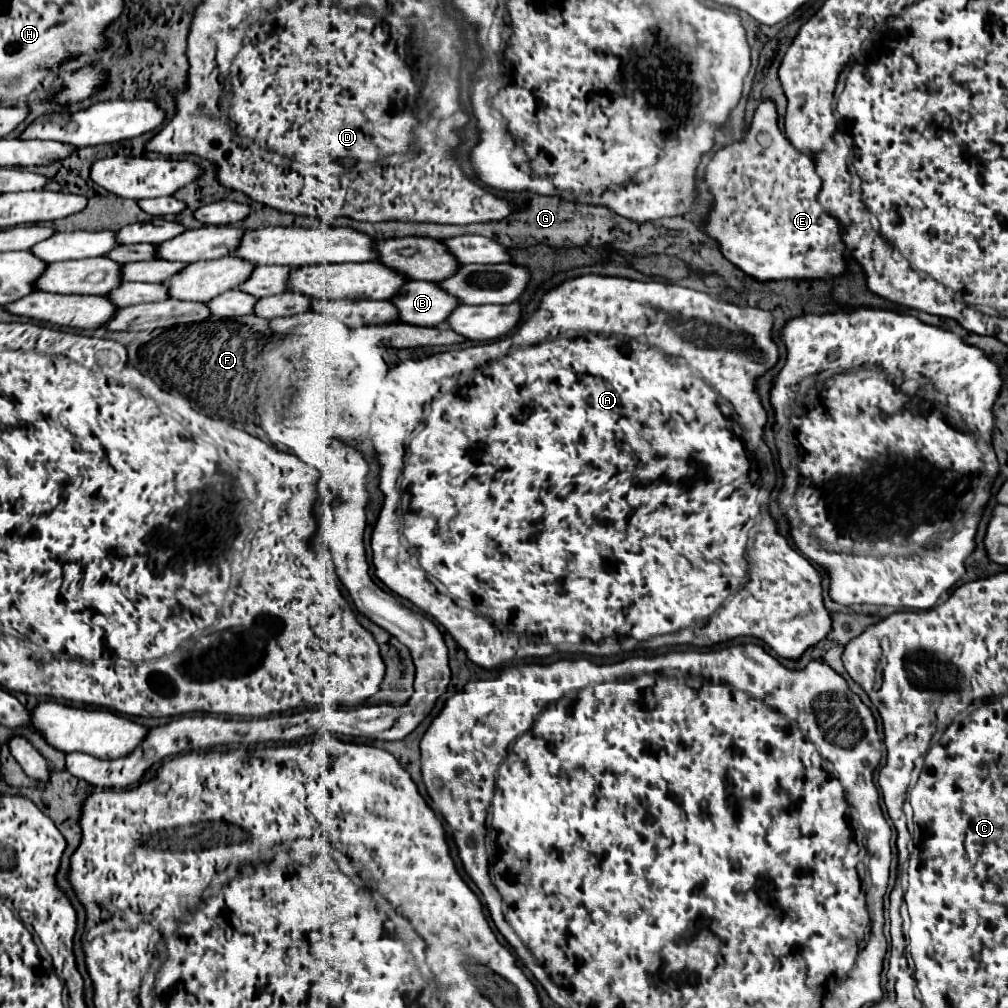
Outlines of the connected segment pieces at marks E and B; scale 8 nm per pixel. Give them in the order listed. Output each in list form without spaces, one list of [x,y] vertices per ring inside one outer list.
[[[762,101],[754,113],[750,129],[740,141],[734,141],[710,159],[704,169],[708,193],[714,197],[712,209],[704,223],[704,233],[718,241],[720,253],[740,271],[756,281],[828,281],[846,273],[842,223],[826,213],[818,201],[822,179],[816,173],[812,155],[804,155],[790,145],[778,125],[778,111],[774,101]]]
[[[406,281],[404,287],[390,299],[400,311],[400,323],[438,327],[458,307],[452,295],[446,295],[436,283]]]

